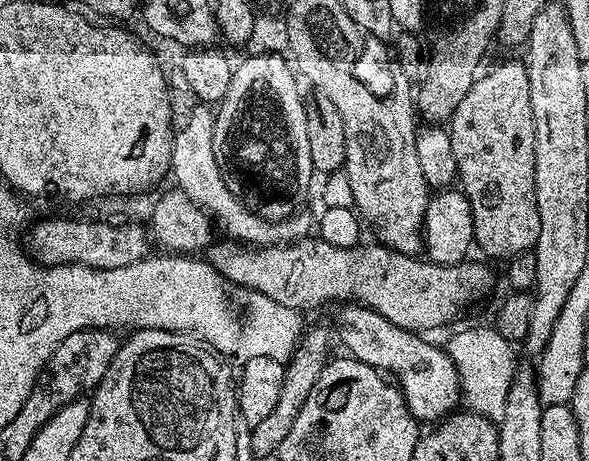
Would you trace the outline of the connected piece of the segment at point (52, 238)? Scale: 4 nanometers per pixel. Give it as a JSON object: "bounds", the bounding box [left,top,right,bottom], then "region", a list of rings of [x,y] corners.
{"bounds":[24,217,151,269],"region":[[[58,217],[55,221],[38,221],[32,225],[25,230],[24,249],[34,264],[43,267],[83,265],[93,269],[123,269],[137,261],[145,261],[151,252],[145,224],[109,225],[106,221],[69,221],[66,217]]]}

